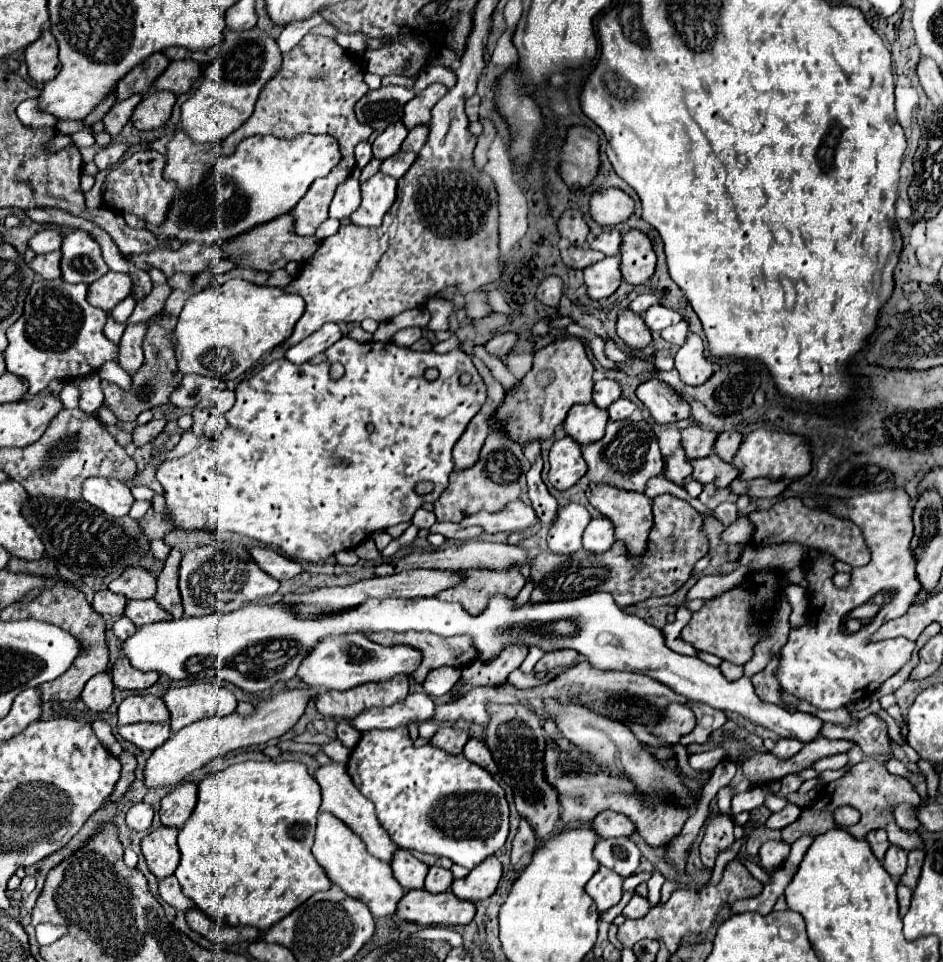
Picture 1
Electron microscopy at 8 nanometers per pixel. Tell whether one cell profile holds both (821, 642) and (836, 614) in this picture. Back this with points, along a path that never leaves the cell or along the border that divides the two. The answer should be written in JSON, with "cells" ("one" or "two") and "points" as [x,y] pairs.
{"cells":"one","points":[[821,641]]}

